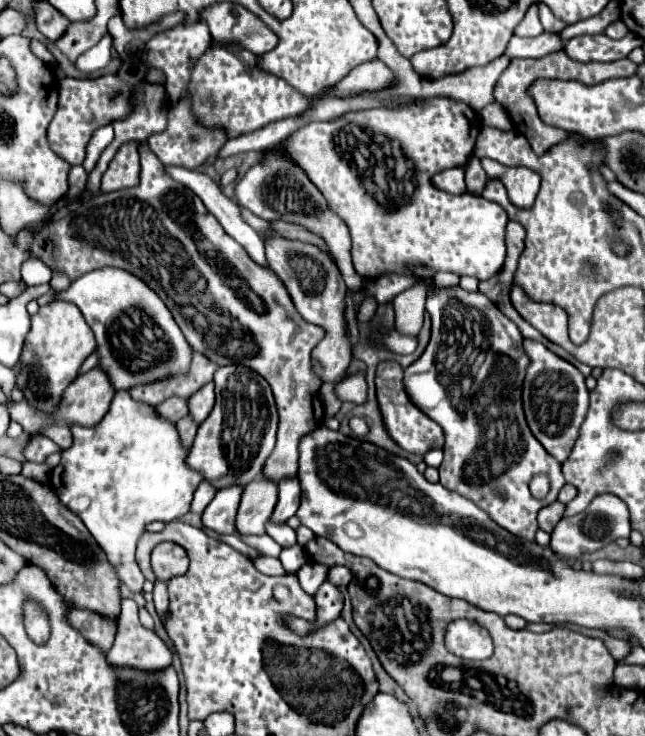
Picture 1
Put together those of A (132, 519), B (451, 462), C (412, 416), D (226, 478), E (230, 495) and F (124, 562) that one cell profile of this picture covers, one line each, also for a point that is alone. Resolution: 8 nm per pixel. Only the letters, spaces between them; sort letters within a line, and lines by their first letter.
A F
B
C
D
E

